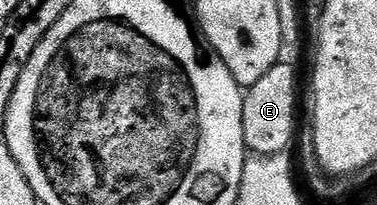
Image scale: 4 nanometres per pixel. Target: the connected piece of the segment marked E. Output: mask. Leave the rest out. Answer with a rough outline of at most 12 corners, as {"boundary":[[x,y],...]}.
{"boundary":[[279,63],[244,90],[243,139],[285,153],[297,129],[297,73]]}

